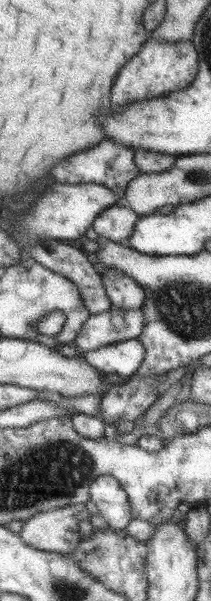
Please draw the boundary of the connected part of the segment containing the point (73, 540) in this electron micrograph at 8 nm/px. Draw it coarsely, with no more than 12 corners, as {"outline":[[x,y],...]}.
{"outline":[[85,504],[30,517],[19,535],[35,549],[69,556],[82,537]]}

